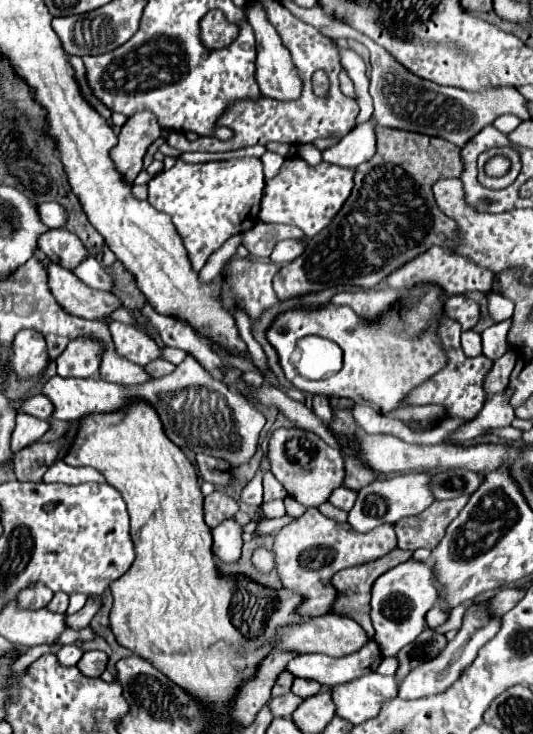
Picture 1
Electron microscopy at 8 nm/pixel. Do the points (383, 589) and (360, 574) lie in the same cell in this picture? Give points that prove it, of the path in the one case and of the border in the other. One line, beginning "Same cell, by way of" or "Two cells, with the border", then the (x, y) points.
Two cells, with the border (372, 640), (374, 637), (374, 627), (370, 618), (372, 586), (385, 571), (392, 569), (395, 565), (403, 564), (403, 561), (408, 561), (412, 558)

